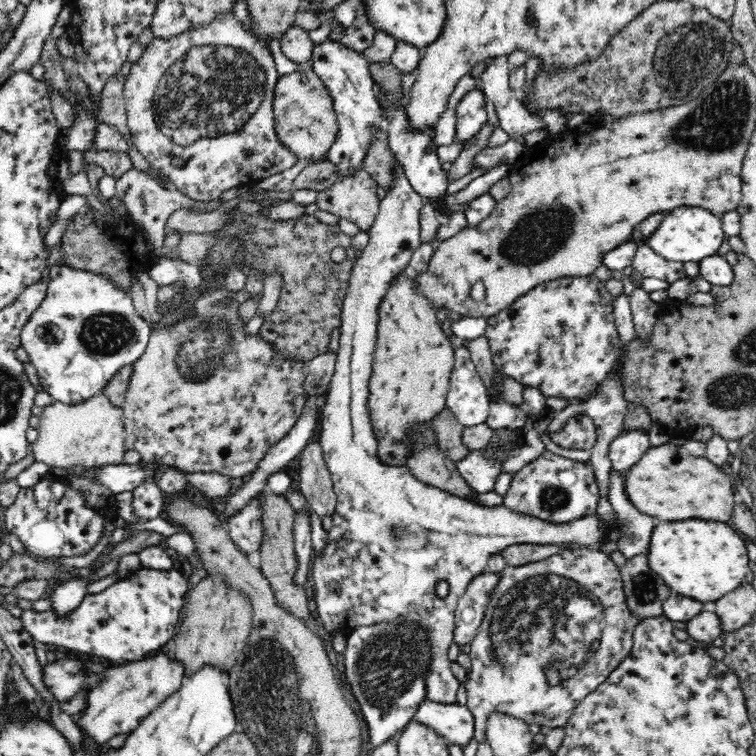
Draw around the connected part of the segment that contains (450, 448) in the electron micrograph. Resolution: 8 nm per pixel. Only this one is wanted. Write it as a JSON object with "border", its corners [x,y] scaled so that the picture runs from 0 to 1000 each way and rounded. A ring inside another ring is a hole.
{"border":[[[589,538],[574,554],[569,556],[573,571],[577,575],[578,591],[602,612],[616,606],[622,594],[612,586],[614,565]]]}

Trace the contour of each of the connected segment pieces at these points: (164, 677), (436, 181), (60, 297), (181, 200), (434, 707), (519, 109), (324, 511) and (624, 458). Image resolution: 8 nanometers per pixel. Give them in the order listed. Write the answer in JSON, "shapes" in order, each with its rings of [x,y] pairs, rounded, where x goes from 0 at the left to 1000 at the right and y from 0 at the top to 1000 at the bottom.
{"shapes":[[[[225,856],[193,872],[140,881],[132,902],[115,918],[115,935],[102,959],[132,985],[142,987],[153,971],[172,971],[198,942],[241,907],[243,898],[243,880],[228,868]]],[[[496,106],[495,119],[500,135],[503,135],[503,143],[505,144],[513,197],[516,197],[516,202],[521,205],[521,212],[529,216],[529,221],[532,221],[532,226],[534,226],[534,231],[537,231],[537,239],[542,242],[542,246],[545,246],[556,261],[565,262],[565,266],[569,267],[579,283],[595,288],[594,283],[591,283],[591,278],[589,278],[589,270],[586,270],[589,259],[593,258],[590,253],[595,239],[578,205],[578,196],[581,193],[577,192],[575,185],[561,172],[546,169],[536,148],[536,142],[530,140],[528,135],[520,135],[520,132],[512,127],[512,119],[504,119]]],[[[74,349],[66,353],[66,372],[61,381],[61,393],[53,402],[53,406],[40,418],[40,422],[32,431],[26,442],[26,454],[34,464],[37,479],[45,483],[50,497],[52,508],[56,516],[62,519],[69,526],[69,530],[82,532],[83,534],[101,536],[119,529],[123,524],[136,521],[136,513],[146,505],[146,501],[159,489],[161,485],[169,485],[177,481],[188,467],[192,466],[193,458],[200,444],[200,427],[196,427],[193,422],[188,422],[188,418],[177,409],[173,393],[169,385],[156,380],[151,376],[151,372],[146,372],[146,366],[140,366],[140,362],[124,361],[107,356],[98,356],[90,351]]],[[[177,222],[165,228],[159,235],[153,237],[152,242],[152,259],[164,269],[167,280],[180,292],[180,296],[190,300],[194,304],[198,321],[202,323],[205,329],[212,331],[217,323],[220,304],[217,296],[222,291],[222,286],[233,278],[253,276],[253,275],[272,275],[276,279],[291,278],[291,280],[303,280],[303,276],[311,276],[316,265],[291,267],[288,263],[279,265],[278,267],[257,266],[243,259],[235,250],[217,250],[209,245],[201,234],[196,234],[193,229],[185,228]]],[[[561,925],[546,952],[573,963],[594,985],[614,989],[628,976],[628,955],[616,933],[579,931]]],[[[653,74],[643,78],[642,83],[644,89],[634,101],[635,114],[649,146],[660,155],[661,169],[669,172],[679,184],[680,180],[693,180],[698,175],[720,169],[720,160],[704,155],[701,146],[677,123],[672,112],[676,94],[671,74]]],[[[410,583],[397,603],[394,644],[422,685],[439,683],[444,672],[444,652],[426,601],[425,587]]],[[[839,566],[815,577],[804,593],[808,619],[817,624],[828,624],[844,606],[857,595],[860,578],[851,566]]]]}

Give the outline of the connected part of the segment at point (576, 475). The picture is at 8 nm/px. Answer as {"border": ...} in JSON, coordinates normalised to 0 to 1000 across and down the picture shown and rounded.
{"border":[[[722,595],[677,627],[673,646],[665,656],[665,669],[680,677],[702,680],[741,693],[788,677],[794,655],[794,644],[780,608],[761,610]]]}

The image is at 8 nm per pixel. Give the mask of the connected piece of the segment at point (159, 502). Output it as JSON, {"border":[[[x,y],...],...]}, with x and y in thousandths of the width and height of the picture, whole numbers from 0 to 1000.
{"border":[[[204,636],[189,638],[176,648],[177,684],[187,689],[204,688],[217,681],[217,655]]]}

